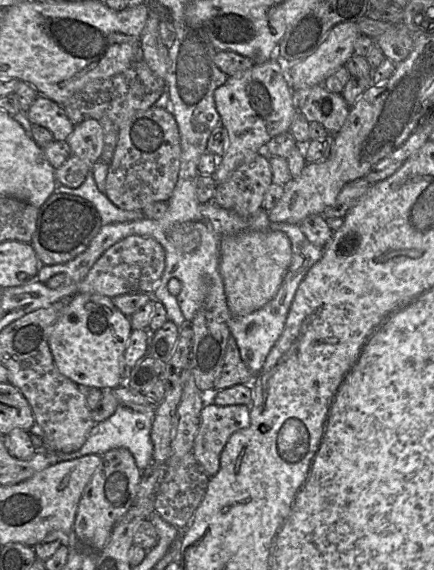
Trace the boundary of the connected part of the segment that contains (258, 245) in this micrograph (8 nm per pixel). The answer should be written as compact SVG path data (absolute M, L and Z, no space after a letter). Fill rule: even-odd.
M246 231L227 235L220 244L219 272L228 307L234 316L259 310L277 294L292 261L292 246L282 231Z

